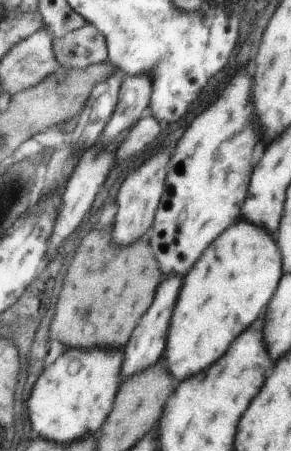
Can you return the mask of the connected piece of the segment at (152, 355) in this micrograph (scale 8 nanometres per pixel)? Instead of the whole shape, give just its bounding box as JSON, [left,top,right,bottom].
[123,275,182,380]

